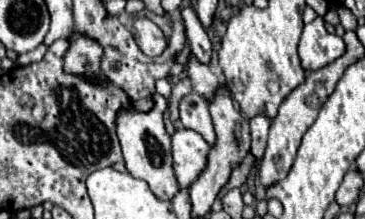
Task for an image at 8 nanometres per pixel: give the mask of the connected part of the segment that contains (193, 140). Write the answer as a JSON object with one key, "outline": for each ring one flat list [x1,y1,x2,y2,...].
{"outline":[[177,128,175,134,171,136,171,150,173,150,173,168,179,186,189,188,207,162,209,144,199,132]]}

